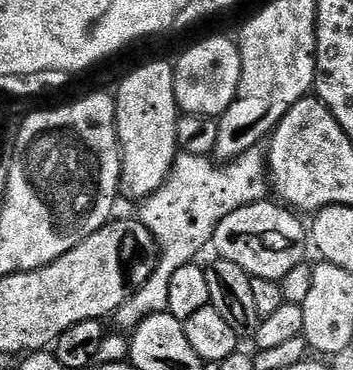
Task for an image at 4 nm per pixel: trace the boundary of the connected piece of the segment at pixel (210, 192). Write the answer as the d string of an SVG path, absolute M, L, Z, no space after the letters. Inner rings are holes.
M256 146L237 156L231 162L220 165L205 155L176 154L169 177L153 194L138 204L137 218L153 233L155 244L159 247L159 263L154 273L137 289L135 294L121 304L113 316L118 330L123 333L134 332L136 327L154 315L166 312L169 305L169 285L177 269L196 262L203 250L215 238L217 225L229 213L250 203L262 203L269 195L268 152Z

